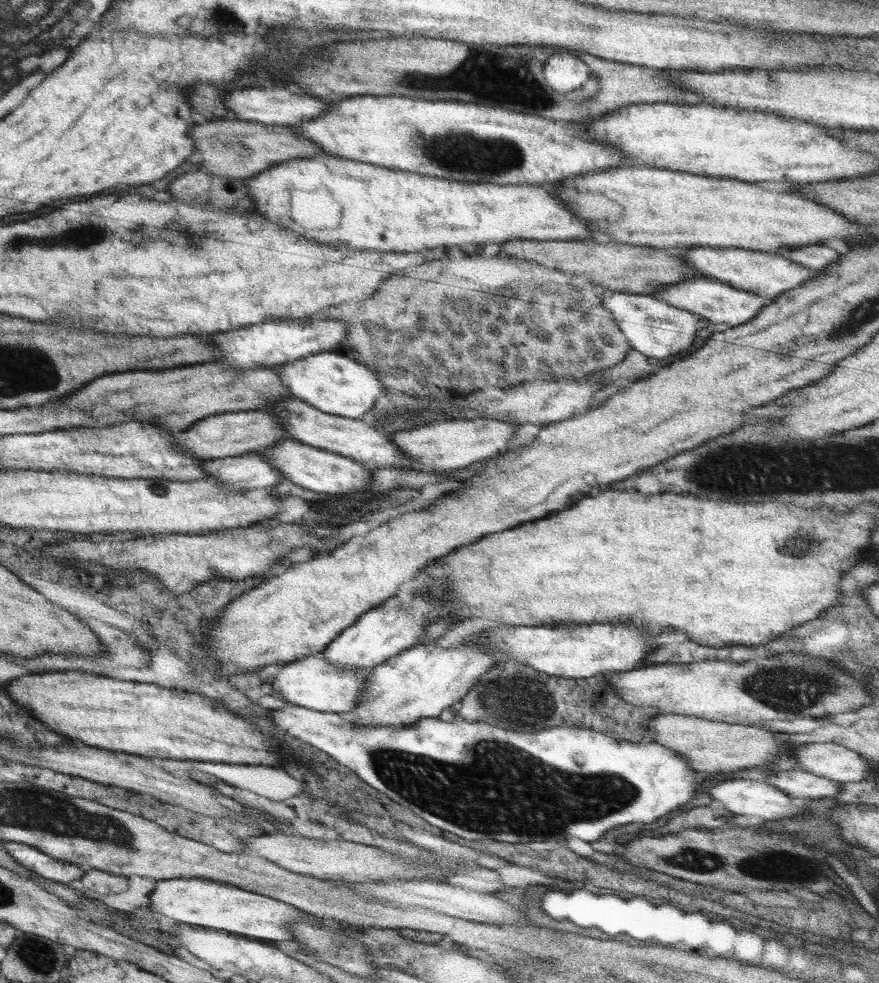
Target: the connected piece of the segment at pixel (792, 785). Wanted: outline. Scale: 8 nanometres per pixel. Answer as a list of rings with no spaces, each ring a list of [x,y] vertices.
[[[798,769],[788,772],[778,772],[766,778],[770,785],[790,794],[793,797],[822,798],[822,796],[836,796],[842,790],[842,783],[818,776],[810,771]]]

